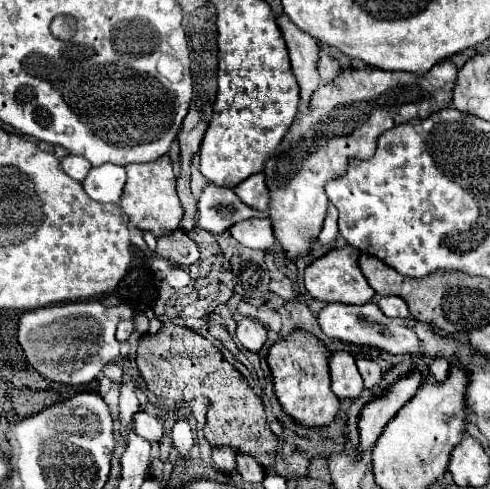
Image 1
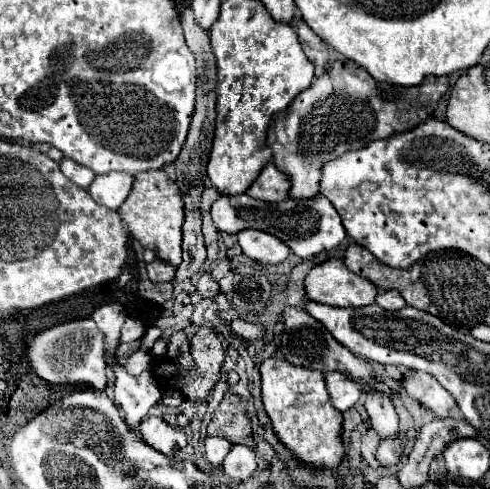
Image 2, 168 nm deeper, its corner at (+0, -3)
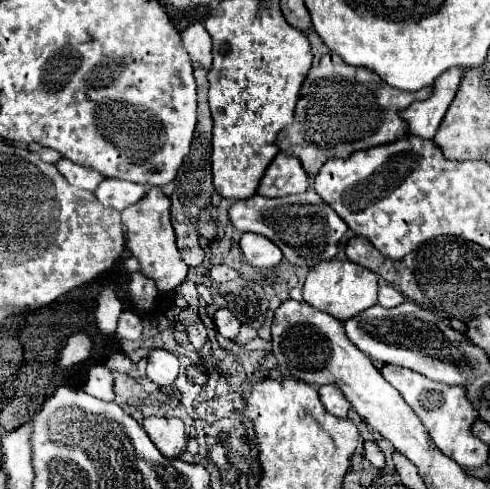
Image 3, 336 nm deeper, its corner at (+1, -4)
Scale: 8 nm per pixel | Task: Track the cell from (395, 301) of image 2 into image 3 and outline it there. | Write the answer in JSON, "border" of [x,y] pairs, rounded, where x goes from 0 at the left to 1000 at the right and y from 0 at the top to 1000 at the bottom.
{"border":[[[780,585],[771,597],[771,622],[780,630],[804,630],[804,626],[820,622],[824,613],[829,613],[824,601],[816,601],[804,585]]]}

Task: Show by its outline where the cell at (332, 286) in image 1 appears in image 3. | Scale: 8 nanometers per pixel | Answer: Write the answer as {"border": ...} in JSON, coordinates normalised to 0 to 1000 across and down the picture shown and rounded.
{"border":[[[669,532],[669,536],[653,536],[649,544],[633,548],[616,597],[620,597],[620,613],[633,626],[641,626],[665,642],[678,642],[690,654],[706,654],[767,622],[771,569],[763,556],[722,540],[714,532]]]}

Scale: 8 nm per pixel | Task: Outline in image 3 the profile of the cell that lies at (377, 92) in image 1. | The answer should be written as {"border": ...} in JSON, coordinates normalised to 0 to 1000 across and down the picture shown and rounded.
{"border":[[[661,110],[657,123],[637,135],[624,168],[616,172],[612,200],[600,229],[600,254],[584,270],[584,290],[567,290],[567,303],[604,315],[629,360],[645,360],[653,339],[673,323],[710,323],[727,307],[804,290],[833,270],[833,249],[816,229],[845,204],[869,204],[886,188],[882,176],[833,192],[808,184],[747,139],[706,131],[690,110]]]}

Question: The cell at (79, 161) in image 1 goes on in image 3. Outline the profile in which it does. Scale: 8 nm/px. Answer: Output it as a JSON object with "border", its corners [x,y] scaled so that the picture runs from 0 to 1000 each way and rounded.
{"border":[[[122,323],[114,331],[114,344],[122,348],[122,356],[151,380],[159,384],[171,384],[171,389],[196,389],[196,380],[212,368],[208,356],[200,356],[196,348],[188,344],[171,344],[163,335],[151,335],[143,331],[139,323]]]}

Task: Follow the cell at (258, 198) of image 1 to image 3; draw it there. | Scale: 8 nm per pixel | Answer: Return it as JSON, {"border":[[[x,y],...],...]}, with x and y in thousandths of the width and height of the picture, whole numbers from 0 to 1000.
{"border":[[[571,311],[543,344],[522,397],[543,405],[576,405],[592,397],[612,397],[629,380],[633,380],[633,364],[624,360],[608,323]]]}

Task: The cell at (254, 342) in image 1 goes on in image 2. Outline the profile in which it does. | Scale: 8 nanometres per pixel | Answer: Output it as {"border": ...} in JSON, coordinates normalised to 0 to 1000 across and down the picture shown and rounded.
{"border":[[[476,652],[476,656],[471,656],[471,673],[476,673],[488,689],[496,689],[496,693],[529,693],[529,689],[537,689],[537,681],[541,681],[541,673],[537,673],[533,665],[508,665],[508,661],[500,661],[496,652]]]}

